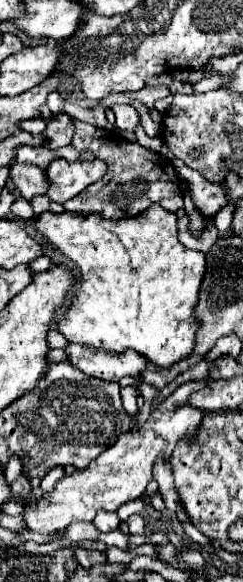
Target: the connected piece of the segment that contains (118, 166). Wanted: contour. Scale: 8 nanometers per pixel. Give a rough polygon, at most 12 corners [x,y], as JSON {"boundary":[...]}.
{"boundary":[[73,121],[75,149],[107,173],[63,205],[69,213],[135,217],[183,207],[169,159],[115,131]]}

